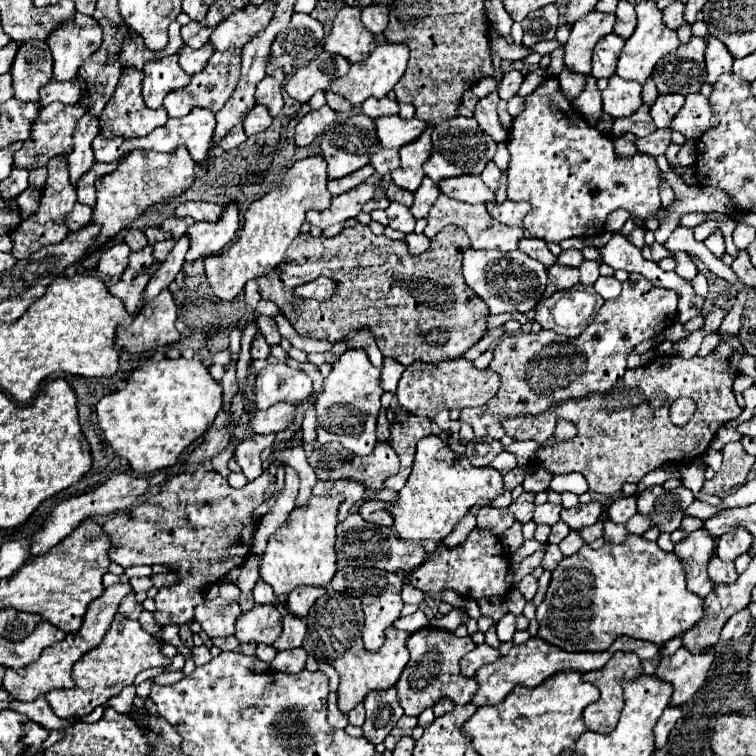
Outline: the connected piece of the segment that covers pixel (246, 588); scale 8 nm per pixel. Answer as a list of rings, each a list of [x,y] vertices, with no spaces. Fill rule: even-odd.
[[[251,551],[251,555],[247,555],[247,561],[241,567],[241,575],[237,581],[237,587],[241,589],[243,597],[251,595],[251,589],[257,583],[257,579],[259,579],[259,563],[257,563],[255,551]]]

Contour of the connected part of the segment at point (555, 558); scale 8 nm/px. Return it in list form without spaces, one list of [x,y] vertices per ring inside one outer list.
[[[549,545],[547,553],[545,553],[543,561],[541,561],[541,567],[547,569],[547,571],[553,571],[561,563],[561,559],[563,559],[563,553],[559,551],[559,547],[557,545]]]

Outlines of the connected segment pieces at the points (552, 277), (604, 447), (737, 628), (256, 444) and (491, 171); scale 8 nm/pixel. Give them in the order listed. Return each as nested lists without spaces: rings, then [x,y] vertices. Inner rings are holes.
[[[555,263],[547,271],[549,271],[549,281],[547,281],[547,289],[545,289],[543,297],[551,297],[553,293],[557,293],[561,289],[571,289],[573,285],[579,283],[579,269],[575,269],[575,267]]]
[[[737,337],[721,343],[707,357],[683,359],[663,355],[645,367],[627,369],[627,375],[603,395],[587,395],[585,399],[552,405],[537,417],[509,417],[503,421],[503,427],[517,441],[531,439],[539,443],[535,459],[545,471],[553,475],[577,471],[587,479],[591,491],[613,495],[625,483],[639,483],[643,475],[665,463],[691,463],[699,459],[709,449],[717,429],[741,415],[743,409],[737,405],[731,387],[739,373],[735,365],[741,355],[743,347]],[[683,395],[697,403],[697,411],[689,423],[677,427],[669,419],[669,405]],[[559,417],[573,421],[579,427],[579,435],[565,443],[547,445]]]
[[[743,609],[743,611],[735,613],[735,615],[725,623],[725,627],[723,627],[723,631],[721,631],[721,641],[729,641],[729,639],[741,637],[741,635],[747,631],[747,627],[749,627],[749,619],[751,619],[749,609]]]
[[[255,435],[251,439],[245,439],[235,449],[235,461],[243,469],[247,481],[253,481],[259,477],[259,455],[265,447],[273,443],[275,435]]]
[[[489,163],[489,165],[485,167],[485,171],[481,173],[481,179],[483,179],[483,183],[485,183],[493,193],[497,193],[499,181],[501,181],[501,171],[499,171],[499,167],[497,167],[495,163]]]

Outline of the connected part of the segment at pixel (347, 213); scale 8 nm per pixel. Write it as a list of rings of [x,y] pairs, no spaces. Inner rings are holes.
[[[363,183],[343,195],[337,195],[333,197],[331,201],[331,207],[325,209],[325,211],[307,211],[307,221],[313,225],[313,227],[321,227],[321,229],[327,229],[329,225],[333,223],[343,223],[345,219],[351,219],[351,217],[357,217],[363,209],[363,205],[367,201],[371,201],[375,197],[375,185],[369,185],[369,183]]]

